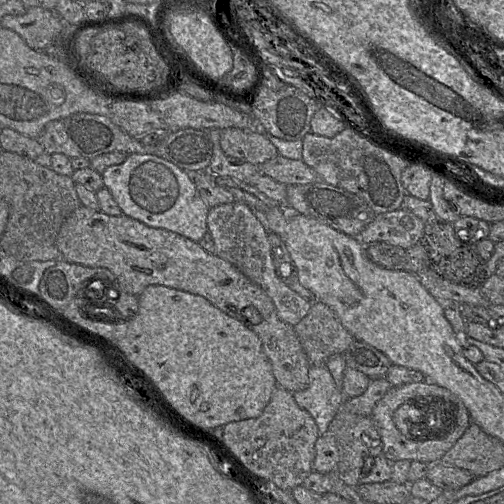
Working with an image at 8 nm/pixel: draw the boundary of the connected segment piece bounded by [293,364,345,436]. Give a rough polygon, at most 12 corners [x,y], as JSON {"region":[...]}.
{"region":[[325,364],[294,392],[320,436],[345,400]]}

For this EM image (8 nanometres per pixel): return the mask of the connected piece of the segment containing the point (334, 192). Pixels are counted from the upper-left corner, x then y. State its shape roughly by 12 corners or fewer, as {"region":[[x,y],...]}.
{"region":[[322,180],[287,185],[287,210],[358,237],[377,216]]}

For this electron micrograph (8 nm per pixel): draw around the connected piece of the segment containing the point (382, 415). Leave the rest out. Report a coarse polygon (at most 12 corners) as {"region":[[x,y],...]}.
{"region":[[429,381],[391,386],[371,419],[389,462],[440,461],[472,422]]}

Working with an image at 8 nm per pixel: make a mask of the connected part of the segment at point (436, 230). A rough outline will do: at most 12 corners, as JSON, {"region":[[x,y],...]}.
{"region":[[425,223],[419,243],[445,280],[481,288],[493,274],[456,238],[453,224]]}

